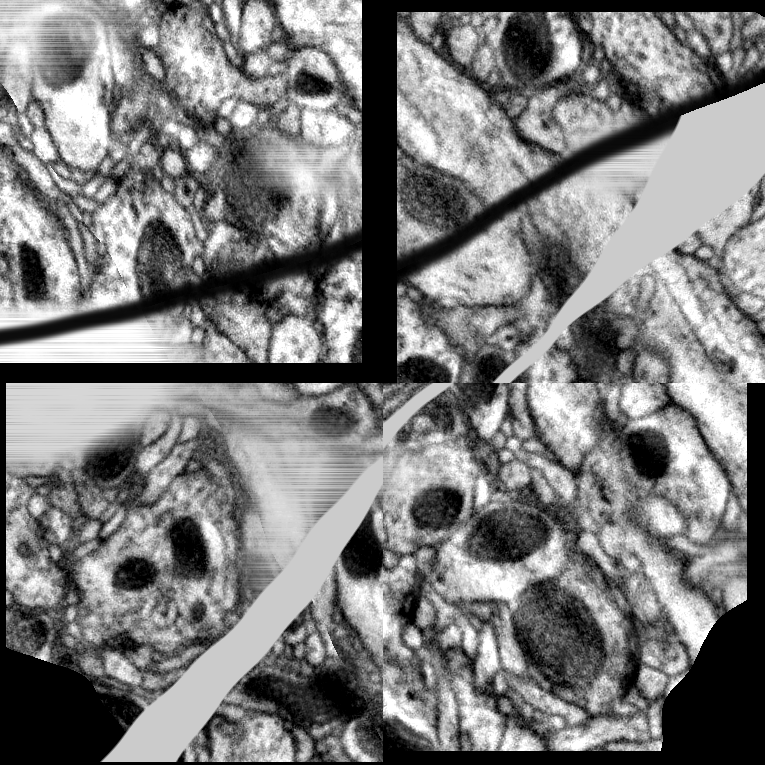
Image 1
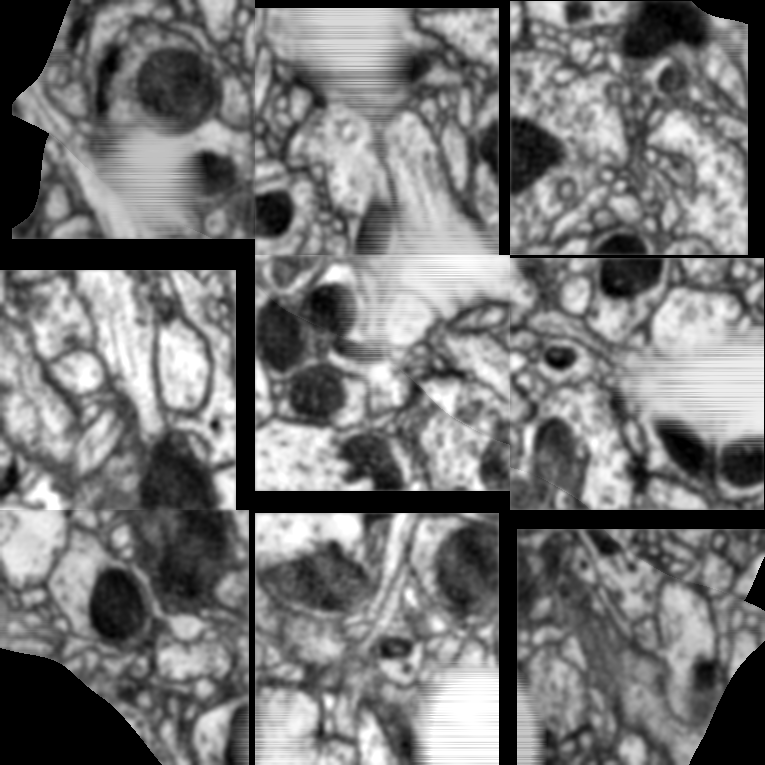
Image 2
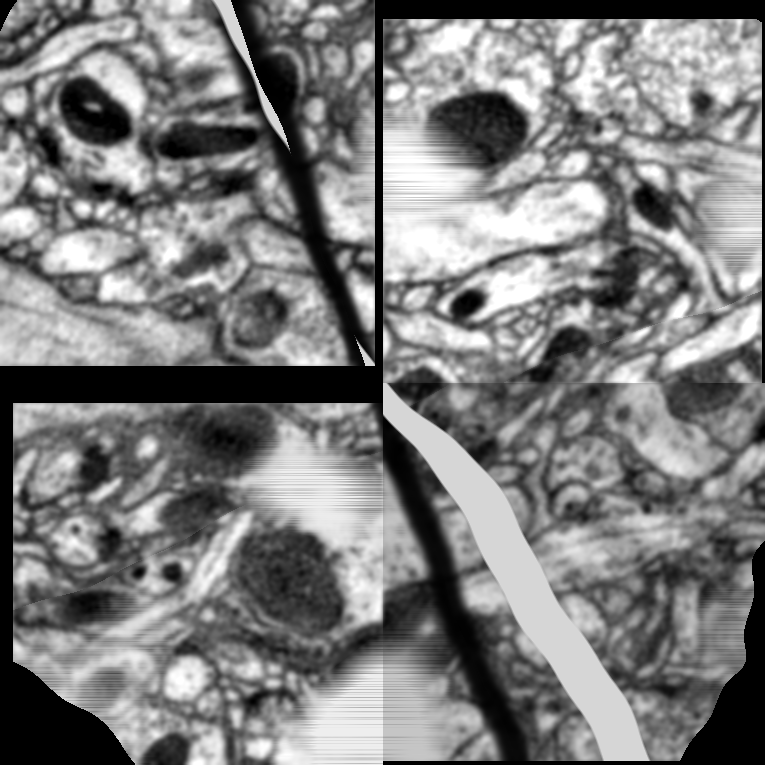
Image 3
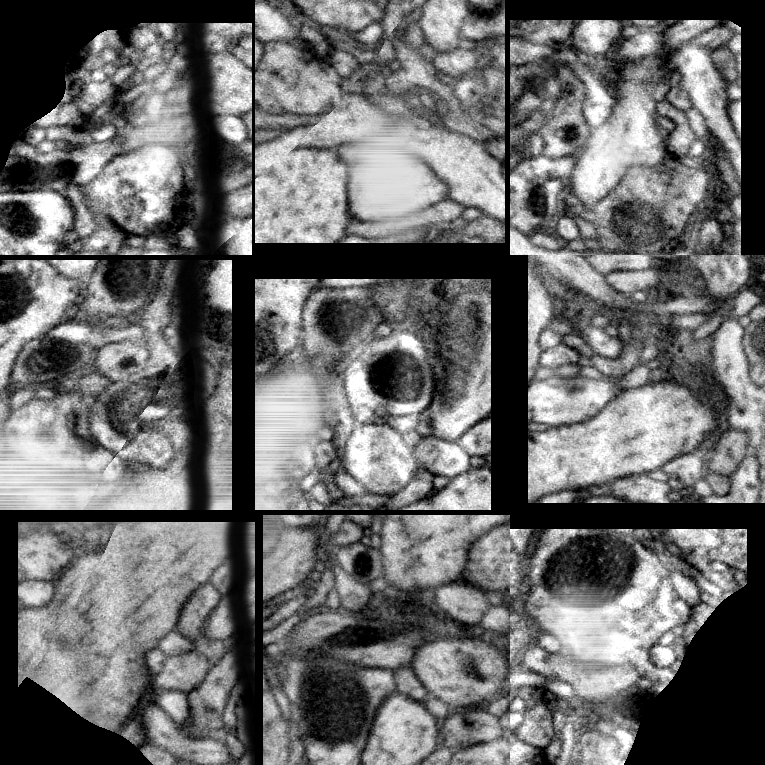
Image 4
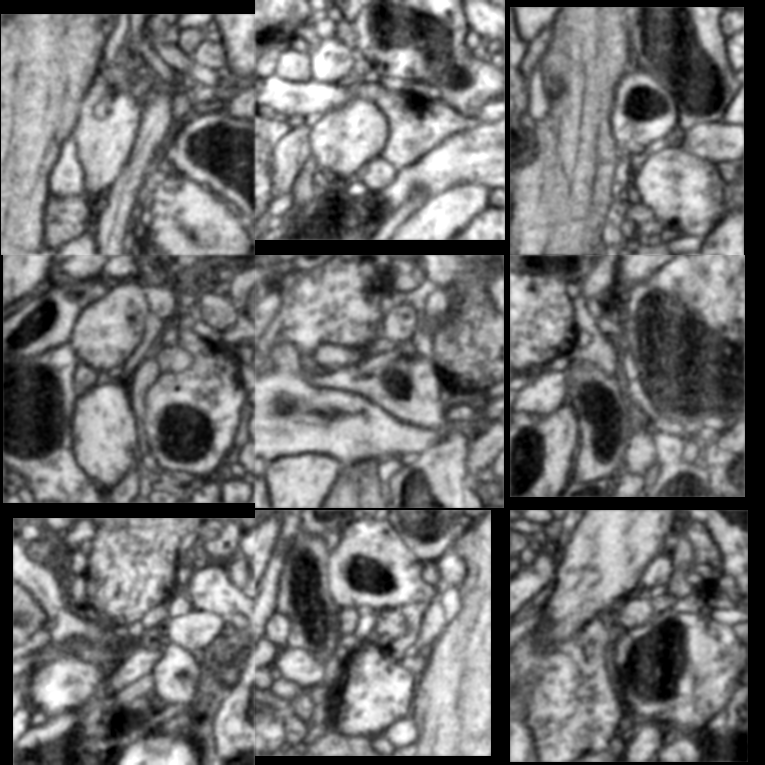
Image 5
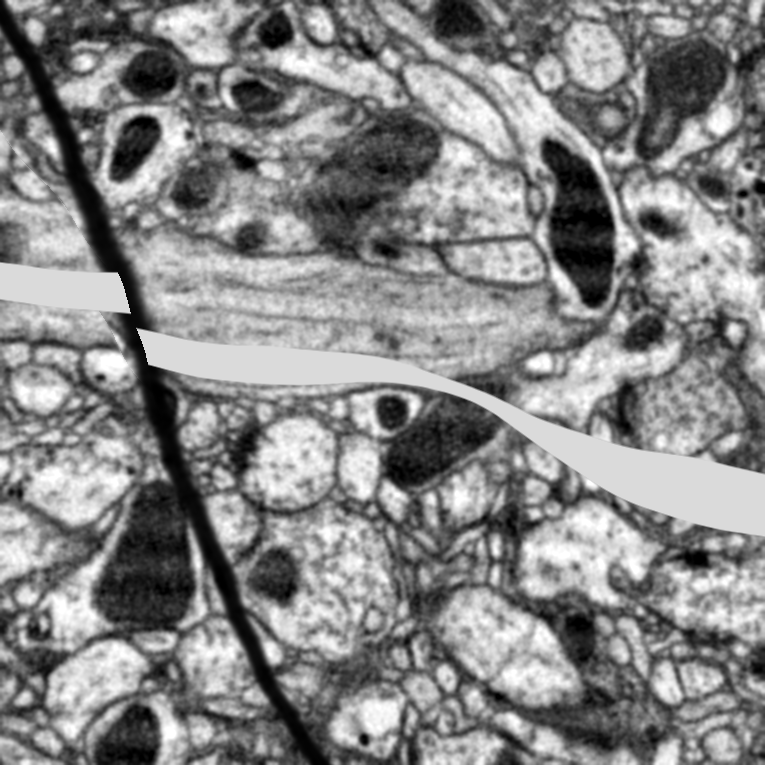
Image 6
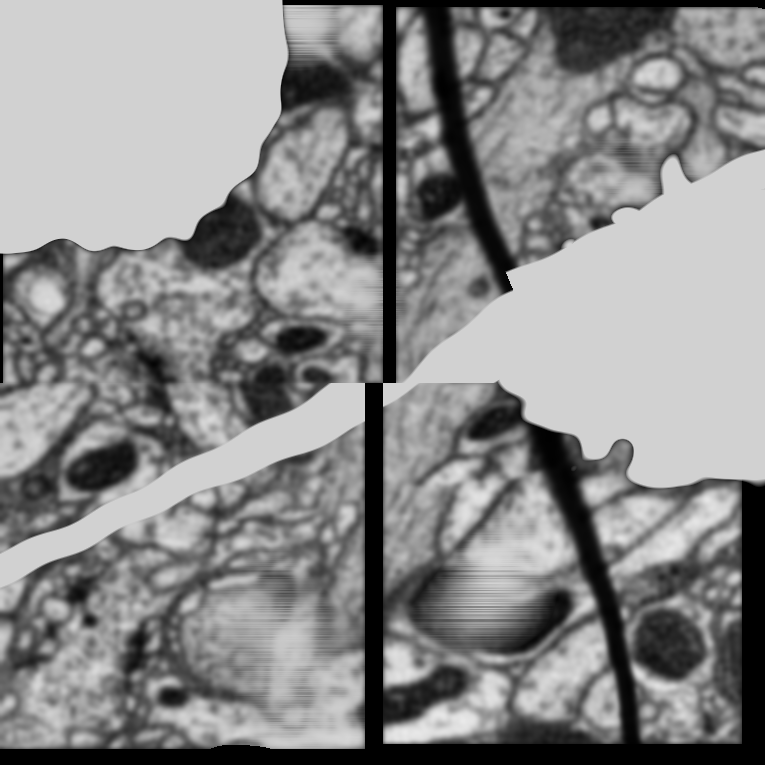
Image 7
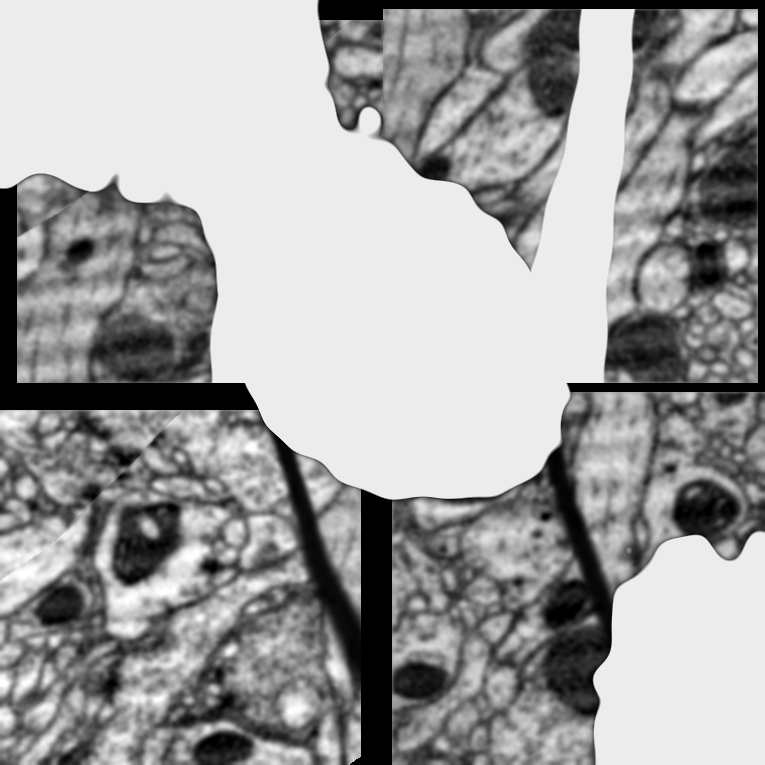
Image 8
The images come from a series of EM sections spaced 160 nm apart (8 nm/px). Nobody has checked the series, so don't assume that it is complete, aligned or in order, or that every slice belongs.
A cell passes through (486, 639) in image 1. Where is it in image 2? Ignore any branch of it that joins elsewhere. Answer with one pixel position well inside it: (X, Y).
(254, 34)

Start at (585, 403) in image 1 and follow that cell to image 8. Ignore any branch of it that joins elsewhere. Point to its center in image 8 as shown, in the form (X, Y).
(453, 110)

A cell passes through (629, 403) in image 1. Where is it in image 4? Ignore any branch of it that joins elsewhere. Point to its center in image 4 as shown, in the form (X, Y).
(444, 13)

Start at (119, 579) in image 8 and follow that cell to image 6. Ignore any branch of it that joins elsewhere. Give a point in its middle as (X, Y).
(574, 555)

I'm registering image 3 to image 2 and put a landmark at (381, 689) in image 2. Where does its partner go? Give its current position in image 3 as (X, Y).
(136, 599)

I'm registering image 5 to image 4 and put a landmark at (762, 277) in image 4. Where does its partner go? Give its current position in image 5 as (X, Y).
(139, 633)

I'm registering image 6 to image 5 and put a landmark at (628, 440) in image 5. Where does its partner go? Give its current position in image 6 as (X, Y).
(270, 124)

